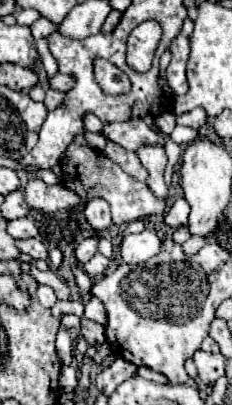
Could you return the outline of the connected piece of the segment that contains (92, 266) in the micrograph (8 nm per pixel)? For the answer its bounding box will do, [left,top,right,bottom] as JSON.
[84,254,110,276]

